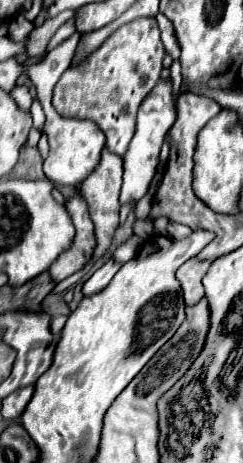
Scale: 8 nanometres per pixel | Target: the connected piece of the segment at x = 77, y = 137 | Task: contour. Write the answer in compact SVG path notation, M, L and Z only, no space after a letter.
M40 81L36 85L38 89L38 99L42 103L42 109L46 113L46 135L48 135L48 143L50 143L50 155L44 163L44 175L56 183L56 185L64 185L64 187L78 187L92 171L94 167L100 163L100 153L106 145L106 135L104 131L92 123L92 121L80 121L80 119L66 119L60 117L56 113L56 109L50 103L50 93L48 87L54 87L52 81Z

